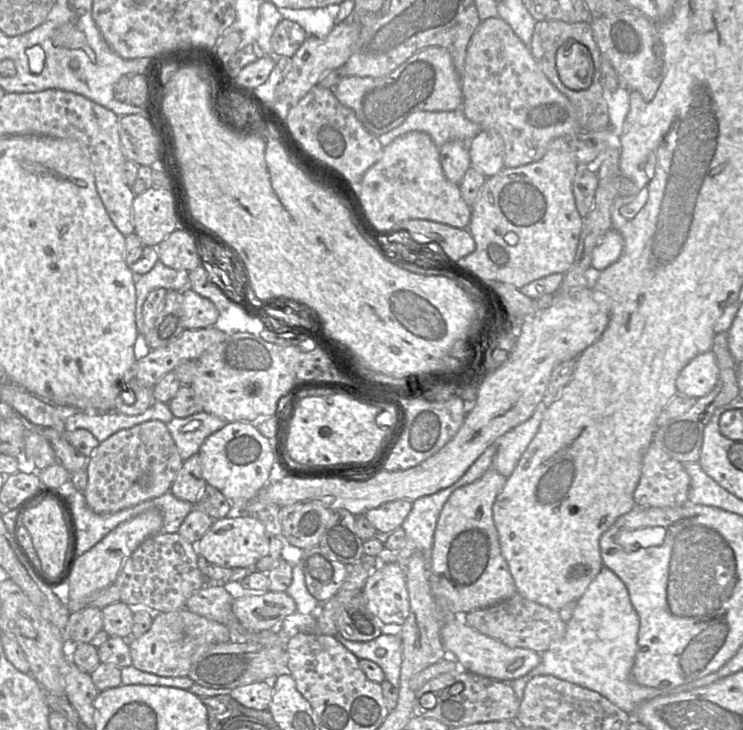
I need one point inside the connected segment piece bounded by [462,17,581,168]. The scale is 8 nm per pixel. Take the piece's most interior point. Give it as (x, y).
(504, 90)

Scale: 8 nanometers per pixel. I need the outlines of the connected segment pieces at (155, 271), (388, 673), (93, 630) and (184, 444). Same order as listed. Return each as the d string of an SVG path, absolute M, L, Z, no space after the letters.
M159 260L152 269L143 274L135 283L136 310L135 322L139 336L143 329L143 304L147 295L154 289L164 288L166 290L182 291L189 285L189 271L176 270L162 264Z
M339 632L334 637L358 659L368 659L379 665L386 679L399 689L403 660L401 633L382 633L370 641L347 640Z
M86 607L71 612L65 628L65 639L69 644L90 643L103 630L102 611L97 607Z
M201 411L185 418L174 417L166 423L183 461L199 452L200 446L208 436L223 428L226 420Z

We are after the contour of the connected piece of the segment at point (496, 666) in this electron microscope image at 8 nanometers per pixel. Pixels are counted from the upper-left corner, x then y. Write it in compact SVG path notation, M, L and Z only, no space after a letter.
M462 616L443 624L441 639L446 652L454 658L461 669L495 680L510 682L528 674L541 661L541 654L525 648L509 647L467 625Z

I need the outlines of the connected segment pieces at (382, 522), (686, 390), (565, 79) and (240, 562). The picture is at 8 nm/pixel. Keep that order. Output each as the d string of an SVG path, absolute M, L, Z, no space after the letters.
M394 500L365 512L364 516L379 534L388 535L402 525L412 509L410 500Z
M712 350L694 357L676 379L677 394L692 398L708 395L719 379L719 367Z
M569 42L558 49L556 68L563 84L572 90L585 90L592 83L593 60L588 48L581 43Z
M234 510L230 515L214 520L196 543L196 548L198 556L204 556L209 563L226 568L250 567L267 555L268 538L264 524L254 514Z

